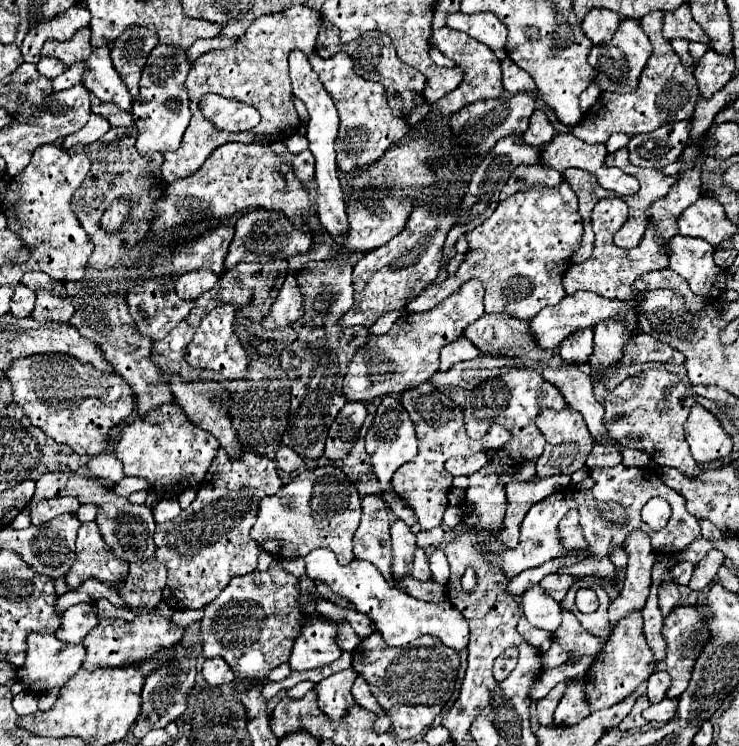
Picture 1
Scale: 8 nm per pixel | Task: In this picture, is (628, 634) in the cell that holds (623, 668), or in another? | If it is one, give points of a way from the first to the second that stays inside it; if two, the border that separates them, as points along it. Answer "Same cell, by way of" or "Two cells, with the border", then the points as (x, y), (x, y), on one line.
Same cell, by way of (623, 651)

